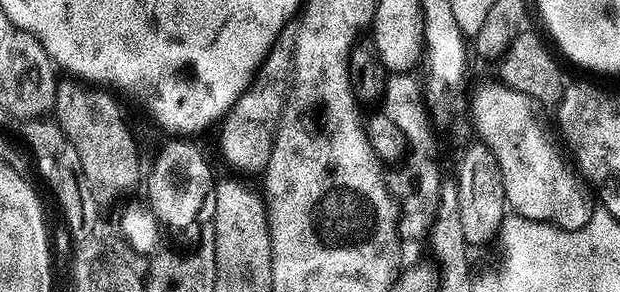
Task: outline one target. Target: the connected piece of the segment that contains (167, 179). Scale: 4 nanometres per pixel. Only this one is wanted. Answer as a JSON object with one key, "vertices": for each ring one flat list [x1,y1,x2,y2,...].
{"vertices":[[174,137,169,141,171,143,163,145,158,160,151,167,149,164,144,179,148,210,163,228,171,227,174,231,194,227,197,223,213,224,216,213,216,174,210,168,205,153,194,144,197,142,189,138]]}

